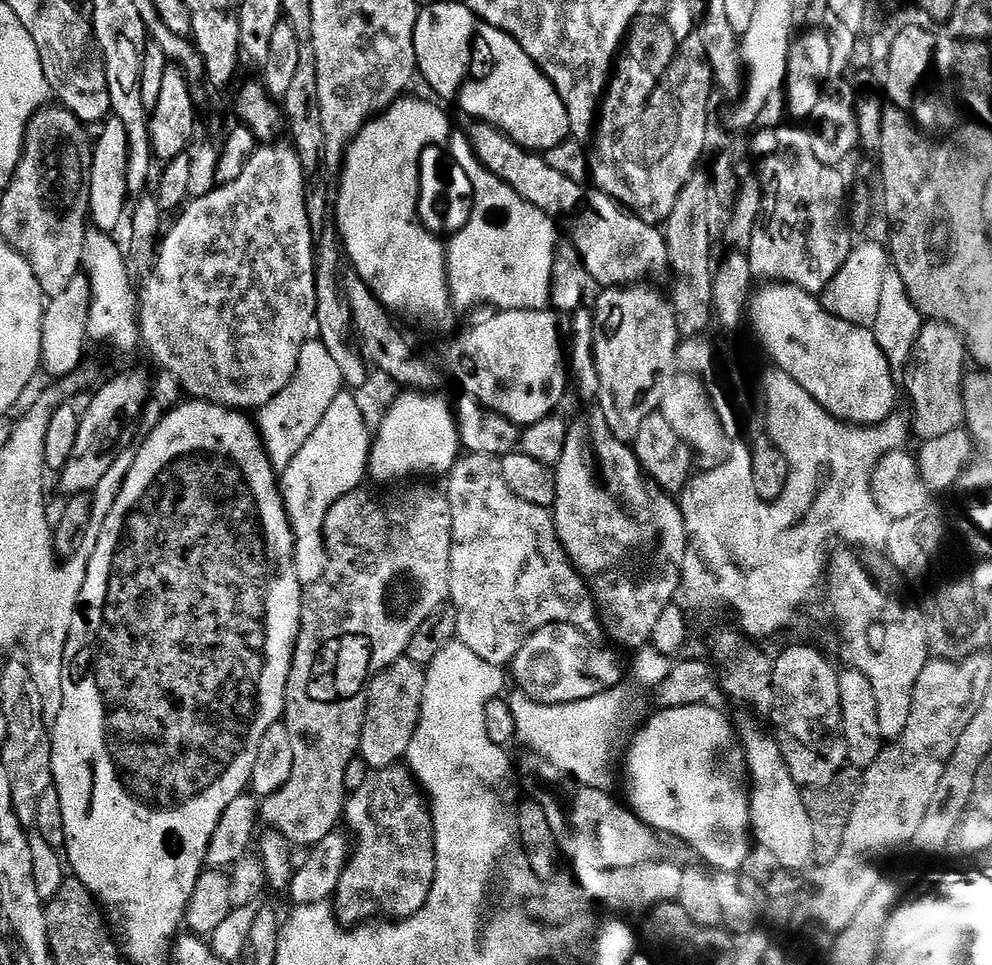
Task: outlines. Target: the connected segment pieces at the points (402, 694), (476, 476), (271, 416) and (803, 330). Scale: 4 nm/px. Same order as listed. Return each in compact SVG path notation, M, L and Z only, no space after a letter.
M407 658L394 661L383 672L372 677L366 689L368 711L364 714L364 732L360 736L358 753L369 769L391 768L407 757L414 730L420 724L425 679L425 669Z
M464 454L457 460L452 471L447 473L448 489L446 495L452 507L452 573L450 574L450 604L456 609L458 626L456 635L459 643L470 646L474 654L491 664L501 666L511 665L512 659L518 654L522 638L532 632L537 632L542 626L547 624L572 624L575 628L589 634L596 634L601 631L602 625L598 619L598 609L592 595L592 589L587 580L581 576L576 565L572 562L572 557L562 546L560 535L556 529L555 515L549 509L536 506L534 502L526 502L526 498L520 498L506 482L502 471L502 464L495 456L481 456L479 454Z
M319 338L309 339L299 355L300 367L292 380L278 395L263 405L256 417L256 424L264 440L264 447L271 458L272 468L282 474L302 450L311 434L325 417L326 412L344 390L344 379L338 362L329 348Z
M773 283L772 288L759 289L750 308L750 320L756 323L759 343L772 355L772 364L782 369L802 390L806 390L831 416L853 426L875 426L893 415L896 404L894 369L882 354L871 327L851 324L829 312L813 293L805 292L794 284Z

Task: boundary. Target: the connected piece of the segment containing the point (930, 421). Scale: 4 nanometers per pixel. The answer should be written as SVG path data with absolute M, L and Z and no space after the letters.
M931 320L921 327L916 345L912 351L911 361L906 369L908 375L908 396L912 399L912 412L914 417L914 432L920 435L921 441L930 438L938 438L942 434L950 434L950 430L961 427L965 423L964 415L964 360L969 359L969 352L965 345L965 338L962 333L945 321Z

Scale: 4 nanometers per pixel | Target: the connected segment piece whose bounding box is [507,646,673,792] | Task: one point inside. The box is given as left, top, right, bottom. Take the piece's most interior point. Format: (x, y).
(598, 731)

